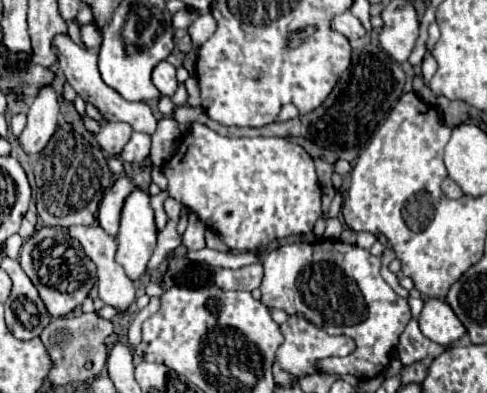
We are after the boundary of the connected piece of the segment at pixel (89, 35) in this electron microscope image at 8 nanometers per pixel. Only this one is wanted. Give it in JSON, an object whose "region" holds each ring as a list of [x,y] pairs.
{"region":[[[95,20],[81,26],[81,38],[83,38],[83,44],[101,44],[103,36],[101,36],[101,30]]]}

